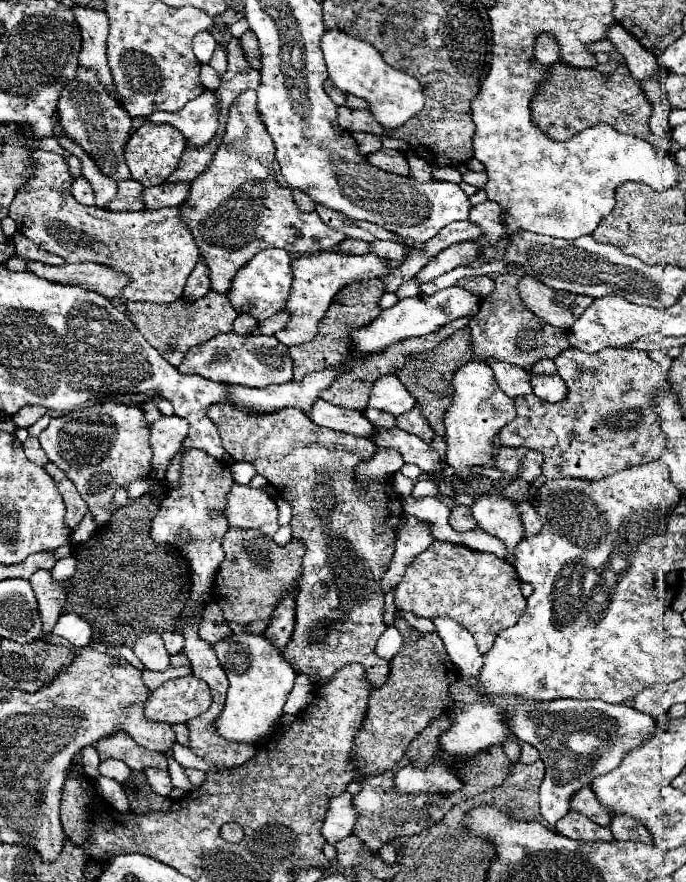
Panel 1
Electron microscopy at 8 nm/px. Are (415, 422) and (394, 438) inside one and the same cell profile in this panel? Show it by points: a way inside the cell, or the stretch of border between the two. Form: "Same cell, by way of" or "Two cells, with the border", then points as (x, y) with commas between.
Two cells, with the border (396, 426), (426, 441), (435, 451), (438, 451), (440, 460), (444, 462)

